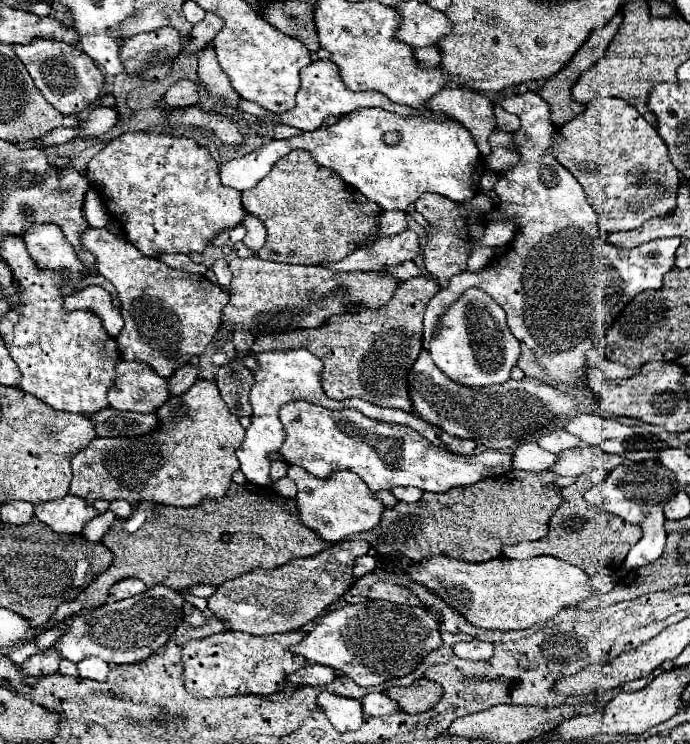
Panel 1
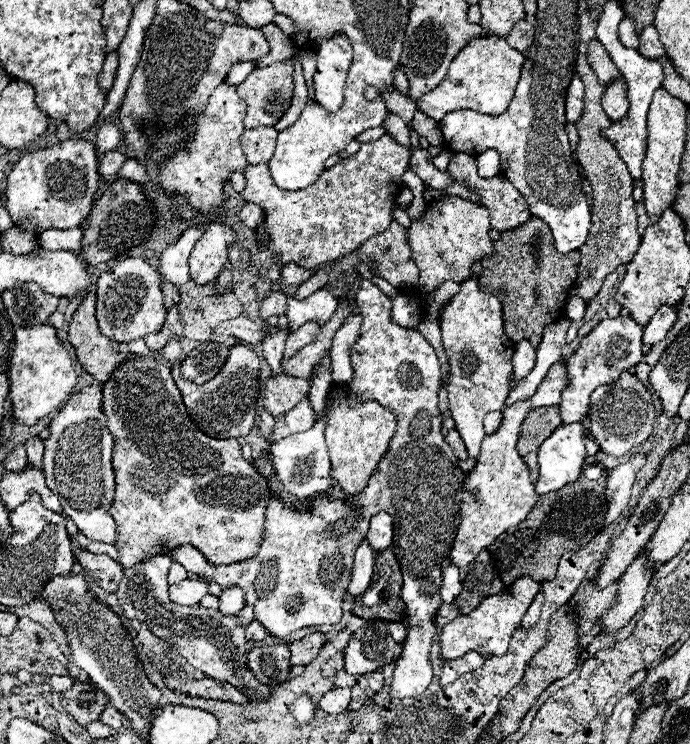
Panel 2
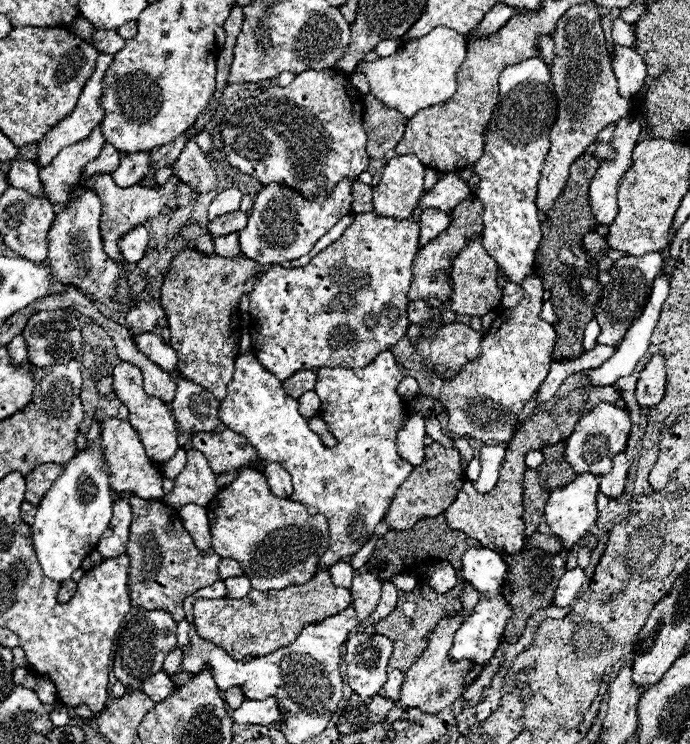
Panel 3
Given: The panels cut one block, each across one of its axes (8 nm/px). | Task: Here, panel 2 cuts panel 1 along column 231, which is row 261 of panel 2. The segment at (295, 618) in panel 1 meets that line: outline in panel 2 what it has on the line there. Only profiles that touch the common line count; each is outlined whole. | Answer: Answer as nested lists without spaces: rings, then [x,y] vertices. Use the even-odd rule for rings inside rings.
[[[588,12],[586,18],[580,14],[580,42],[578,42],[578,56],[576,56],[576,74],[584,82],[584,112],[582,118],[576,122],[576,128],[580,132],[580,144],[576,150],[576,160],[584,170],[586,180],[592,184],[592,228],[590,236],[580,248],[580,264],[578,264],[578,278],[570,290],[570,296],[582,296],[586,302],[590,302],[602,288],[604,278],[614,272],[620,264],[628,264],[632,256],[636,254],[640,246],[640,236],[638,236],[638,226],[636,226],[636,212],[634,212],[634,198],[632,198],[632,176],[626,168],[626,164],[620,160],[618,152],[614,146],[600,136],[602,128],[608,128],[612,120],[608,120],[606,112],[600,108],[600,100],[604,94],[604,88],[592,68],[588,66],[586,52],[588,52],[588,42],[596,38],[596,22],[590,20]]]

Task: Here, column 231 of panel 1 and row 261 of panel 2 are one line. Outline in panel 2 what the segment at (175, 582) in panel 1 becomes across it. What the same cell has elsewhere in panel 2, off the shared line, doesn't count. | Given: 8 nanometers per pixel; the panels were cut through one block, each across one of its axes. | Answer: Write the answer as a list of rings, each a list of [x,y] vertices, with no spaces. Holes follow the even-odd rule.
[[[534,216],[520,228],[502,232],[494,246],[496,256],[482,264],[482,272],[476,278],[478,286],[502,300],[506,336],[514,342],[528,340],[532,346],[538,346],[544,328],[564,316],[568,292],[578,276],[580,254],[558,252],[550,228]]]

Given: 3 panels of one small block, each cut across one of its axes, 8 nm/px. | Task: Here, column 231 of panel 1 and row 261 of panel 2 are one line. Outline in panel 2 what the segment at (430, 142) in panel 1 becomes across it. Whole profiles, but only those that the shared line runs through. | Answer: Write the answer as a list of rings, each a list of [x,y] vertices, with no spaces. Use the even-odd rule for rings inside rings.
[[[192,226],[186,228],[176,242],[172,242],[166,252],[160,258],[160,274],[164,280],[172,284],[184,284],[190,280],[190,270],[188,270],[188,256],[196,244],[196,240],[202,236],[202,228]]]

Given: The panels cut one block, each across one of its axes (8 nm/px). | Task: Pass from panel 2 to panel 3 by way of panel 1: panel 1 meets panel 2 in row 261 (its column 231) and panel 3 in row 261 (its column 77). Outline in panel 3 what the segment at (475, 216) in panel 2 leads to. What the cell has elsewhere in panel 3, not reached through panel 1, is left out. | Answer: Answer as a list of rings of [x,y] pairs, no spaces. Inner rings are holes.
[[[480,240],[470,242],[464,252],[454,258],[452,264],[452,300],[450,310],[466,316],[484,316],[500,306],[502,290],[498,288],[498,264],[486,254]]]

